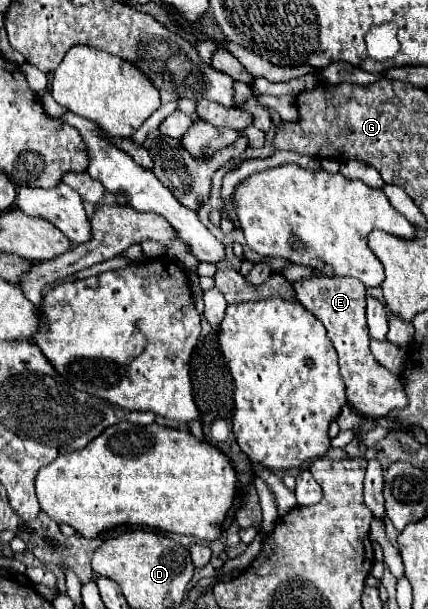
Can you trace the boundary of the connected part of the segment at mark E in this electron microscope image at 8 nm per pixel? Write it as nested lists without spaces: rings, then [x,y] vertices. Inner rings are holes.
[[[318,277],[294,281],[296,301],[302,303],[328,331],[328,337],[338,353],[340,375],[346,385],[346,399],[360,415],[382,419],[394,409],[408,405],[406,391],[400,375],[392,375],[382,367],[368,347],[368,325],[366,325],[366,287],[354,277]]]

